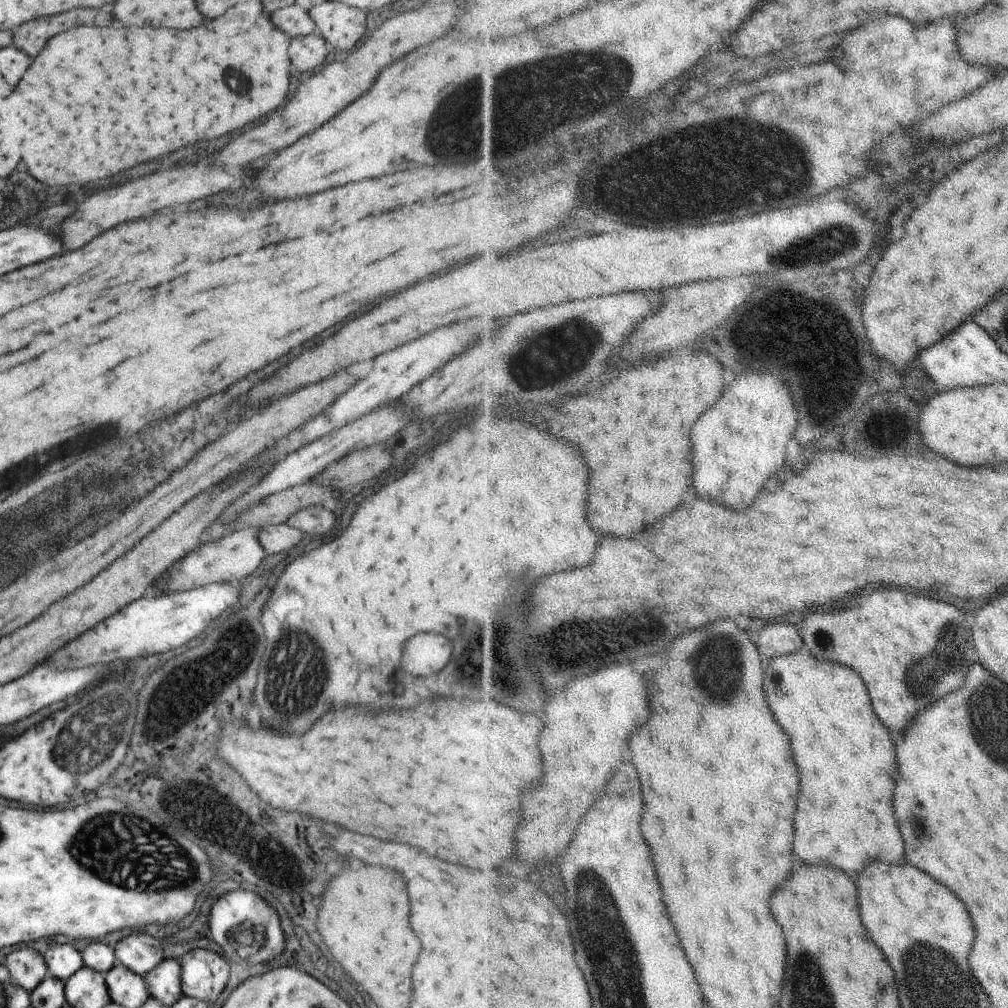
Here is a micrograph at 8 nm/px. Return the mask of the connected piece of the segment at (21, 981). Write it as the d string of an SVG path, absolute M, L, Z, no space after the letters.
M18 948L8 954L6 965L14 984L31 993L48 975L46 959L34 948Z

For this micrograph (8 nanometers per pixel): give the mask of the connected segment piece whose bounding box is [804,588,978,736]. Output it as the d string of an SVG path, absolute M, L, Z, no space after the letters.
M882 588L874 594L866 592L854 602L854 606L838 612L816 612L804 622L804 636L805 648L810 646L814 656L822 656L822 660L850 664L856 672L862 674L866 684L870 684L878 716L882 716L882 720L890 724L894 736L906 732L912 720L922 710L926 710L926 706L960 688L960 684L964 682L964 674L968 672L968 666L978 660L970 636L970 626L966 624L964 614L956 606L894 588Z

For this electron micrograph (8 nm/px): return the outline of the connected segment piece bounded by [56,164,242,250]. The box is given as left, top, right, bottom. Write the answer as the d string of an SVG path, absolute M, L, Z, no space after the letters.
M186 164L182 168L174 170L160 170L156 174L144 176L140 180L112 186L108 190L94 192L84 202L76 206L76 210L56 228L56 234L60 236L66 250L76 250L84 244L88 244L94 236L114 228L114 224L122 224L124 220L136 220L144 214L170 208L176 204L190 204L200 198L208 198L220 190L238 190L242 180L226 174L220 166L208 166L208 164Z

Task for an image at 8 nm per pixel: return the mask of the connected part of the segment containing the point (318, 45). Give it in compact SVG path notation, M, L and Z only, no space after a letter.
M317 31L294 38L290 44L290 60L300 72L310 72L318 68L327 55L326 40Z

